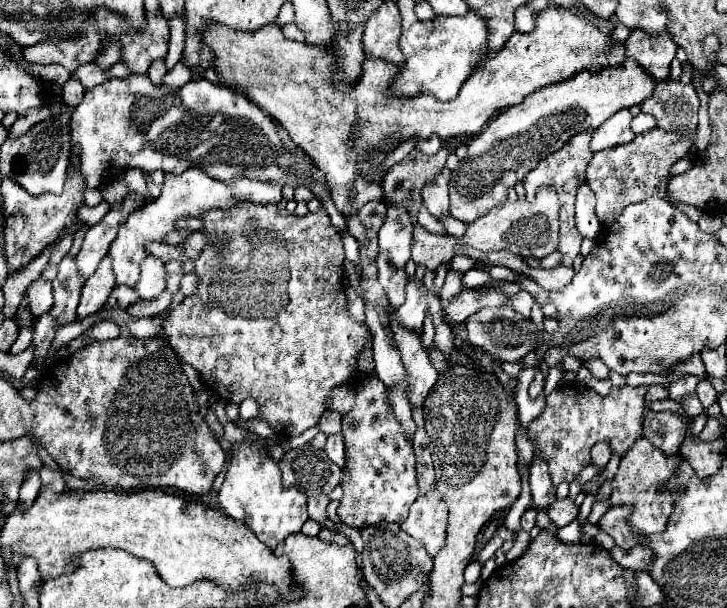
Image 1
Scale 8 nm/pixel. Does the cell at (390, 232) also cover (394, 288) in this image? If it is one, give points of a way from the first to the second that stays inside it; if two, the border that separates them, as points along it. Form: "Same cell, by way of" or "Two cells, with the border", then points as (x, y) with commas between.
Two cells, with the border (381, 253), (387, 255), (387, 257), (391, 260), (391, 265), (397, 266), (399, 269), (404, 269)

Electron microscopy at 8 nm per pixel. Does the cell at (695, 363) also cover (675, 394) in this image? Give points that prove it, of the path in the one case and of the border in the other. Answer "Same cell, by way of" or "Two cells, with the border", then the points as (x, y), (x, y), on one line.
Two cells, with the border (669, 381), (671, 381), (671, 379), (682, 377), (683, 375), (694, 375), (702, 378)

